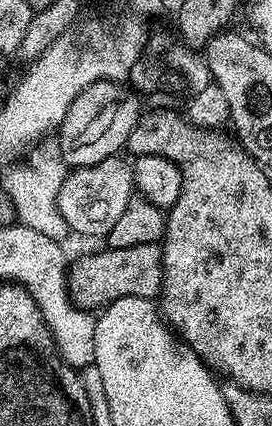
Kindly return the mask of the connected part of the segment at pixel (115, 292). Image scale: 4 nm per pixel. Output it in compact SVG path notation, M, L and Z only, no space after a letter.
M140 245L139 247L123 247L111 249L102 247L98 253L85 253L82 257L72 258L67 269L69 297L81 309L100 310L110 305L115 299L124 297L156 298L161 291L163 267L161 262L161 246Z

